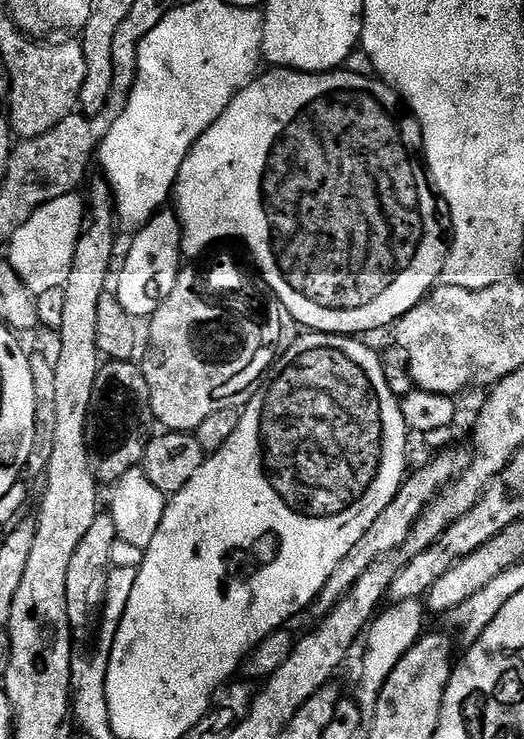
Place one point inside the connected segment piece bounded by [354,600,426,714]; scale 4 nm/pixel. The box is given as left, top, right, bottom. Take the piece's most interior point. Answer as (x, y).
(393, 633)

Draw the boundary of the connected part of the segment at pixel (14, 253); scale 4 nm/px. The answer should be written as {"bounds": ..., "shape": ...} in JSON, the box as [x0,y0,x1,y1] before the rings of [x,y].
{"bounds":[6,192,85,294],"shape":[[[67,192],[62,198],[54,198],[54,202],[46,202],[46,206],[34,210],[32,217],[7,241],[6,255],[9,262],[24,285],[34,294],[48,292],[51,288],[59,289],[67,280],[85,219],[85,197],[76,192]]]}

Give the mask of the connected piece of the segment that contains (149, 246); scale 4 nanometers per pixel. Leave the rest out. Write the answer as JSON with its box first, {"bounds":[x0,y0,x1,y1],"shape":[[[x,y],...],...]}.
{"bounds":[114,210,182,314],"shape":[[[161,210],[149,218],[133,236],[136,237],[133,238],[132,245],[129,246],[128,253],[124,256],[124,280],[118,281],[116,288],[114,284],[114,295],[118,298],[118,302],[124,304],[127,312],[151,314],[158,310],[158,306],[162,306],[162,302],[170,294],[170,290],[174,290],[174,282],[182,267],[180,222],[175,211]]]}

